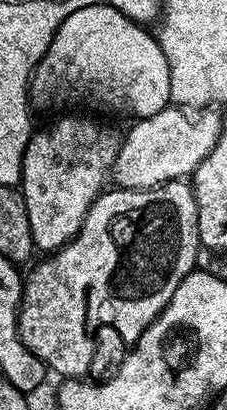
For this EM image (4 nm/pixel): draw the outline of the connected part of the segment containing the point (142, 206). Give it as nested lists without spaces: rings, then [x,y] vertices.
[[[176,181],[174,183],[162,183],[149,189],[133,189],[125,187],[122,189],[104,190],[98,195],[85,217],[79,232],[71,238],[71,242],[59,248],[58,251],[48,254],[44,263],[39,263],[32,269],[21,283],[23,300],[17,303],[19,313],[19,340],[31,350],[31,354],[37,356],[39,360],[52,372],[55,371],[59,377],[83,377],[88,374],[91,362],[95,359],[95,330],[98,327],[112,327],[127,345],[133,345],[141,337],[141,333],[147,326],[161,314],[165,305],[169,305],[169,297],[173,297],[177,285],[193,270],[196,270],[195,258],[201,252],[199,242],[199,226],[197,225],[197,201],[195,200],[195,188],[190,182]]]

